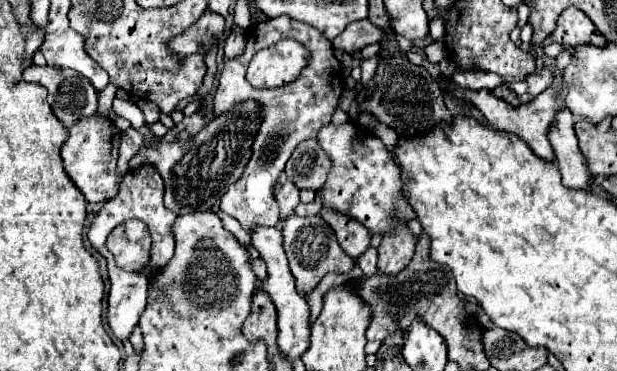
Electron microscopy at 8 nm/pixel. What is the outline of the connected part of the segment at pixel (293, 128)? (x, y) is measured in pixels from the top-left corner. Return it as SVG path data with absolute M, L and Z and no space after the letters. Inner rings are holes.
M278 16L266 20L266 24L254 24L246 32L246 50L244 54L224 60L224 70L220 74L220 84L218 90L212 98L212 116L216 118L218 114L224 114L226 110L232 110L234 104L244 102L244 100L256 100L262 106L262 126L254 138L252 146L252 158L246 164L246 170L242 178L226 190L220 198L220 210L236 218L246 232L250 232L254 226L276 226L278 224L278 204L274 200L274 184L278 176L284 172L284 166L294 152L294 148L308 140L316 138L322 126L330 124L332 114L338 106L340 94L342 94L342 66L334 56L332 44L328 46L328 38L318 32L314 26L306 26L304 22L292 20L290 16ZM292 38L300 42L308 50L308 64L300 72L300 76L282 86L282 88L254 88L250 86L246 78L246 68L254 56L254 52L272 46L274 42Z

